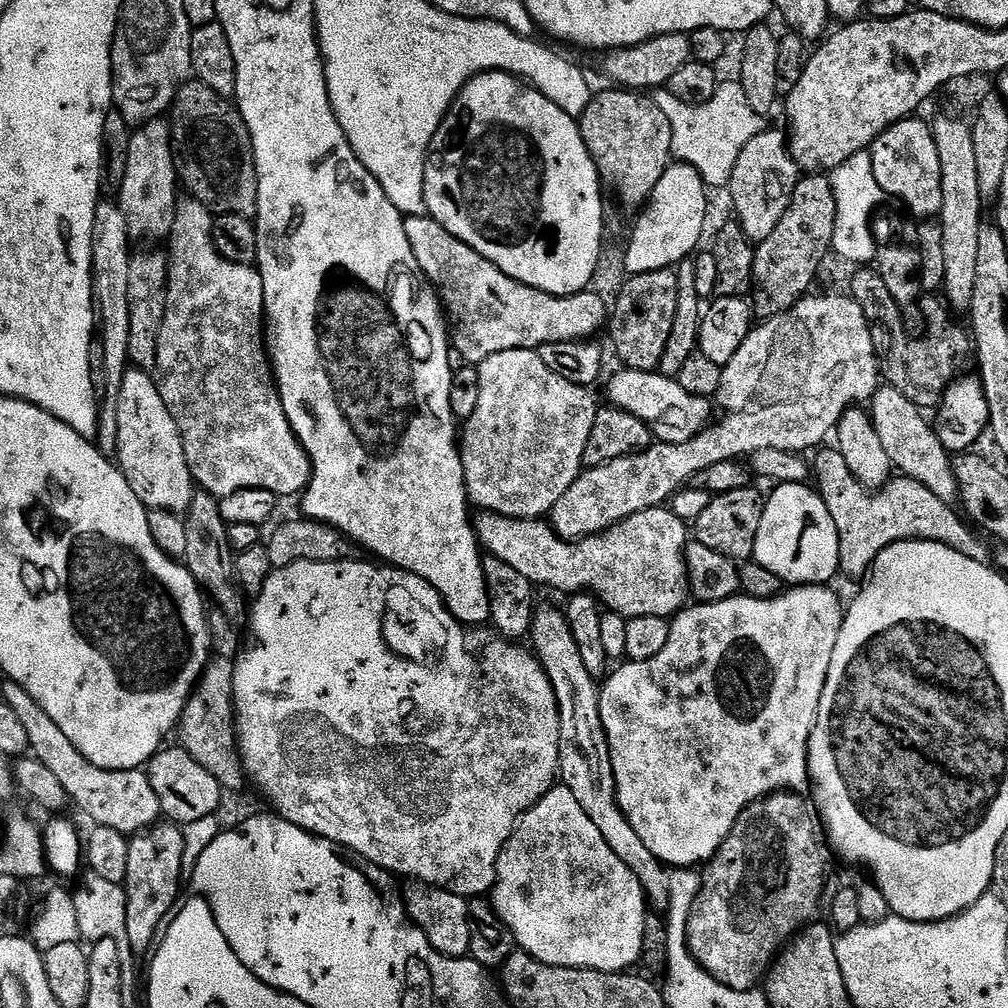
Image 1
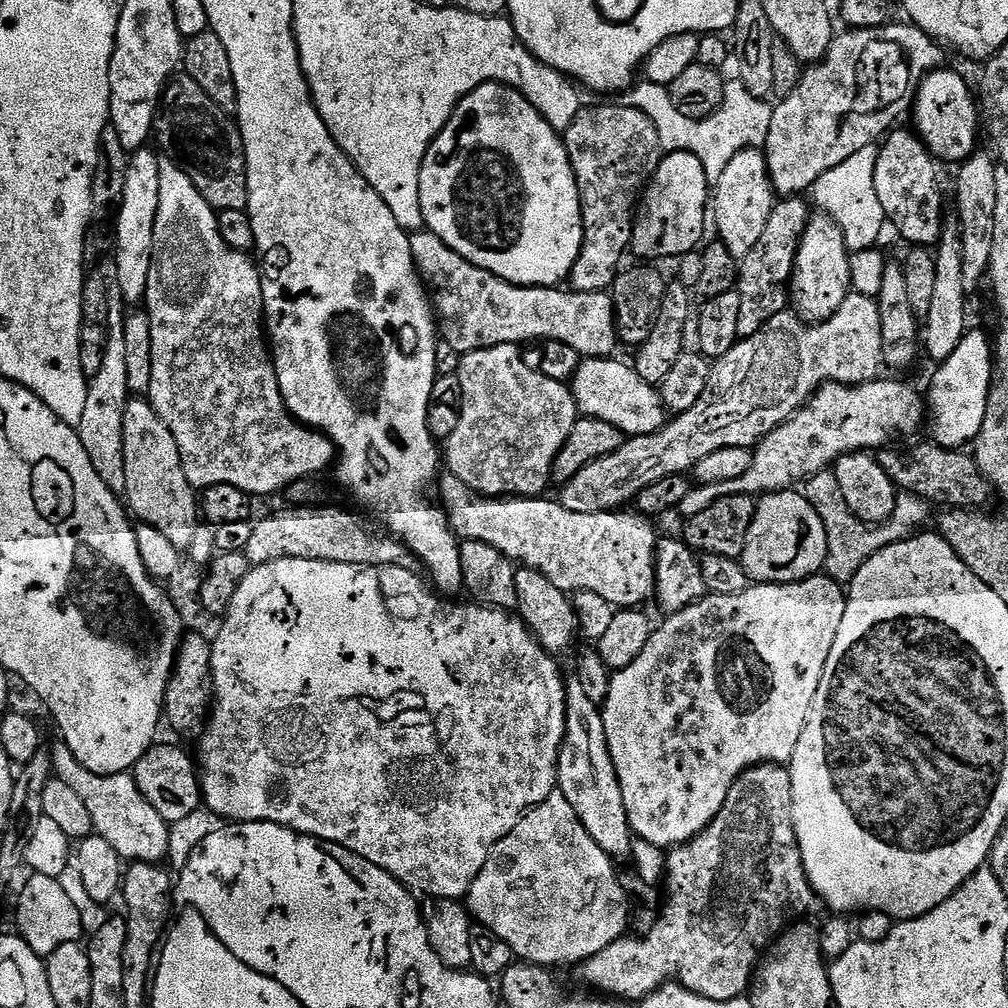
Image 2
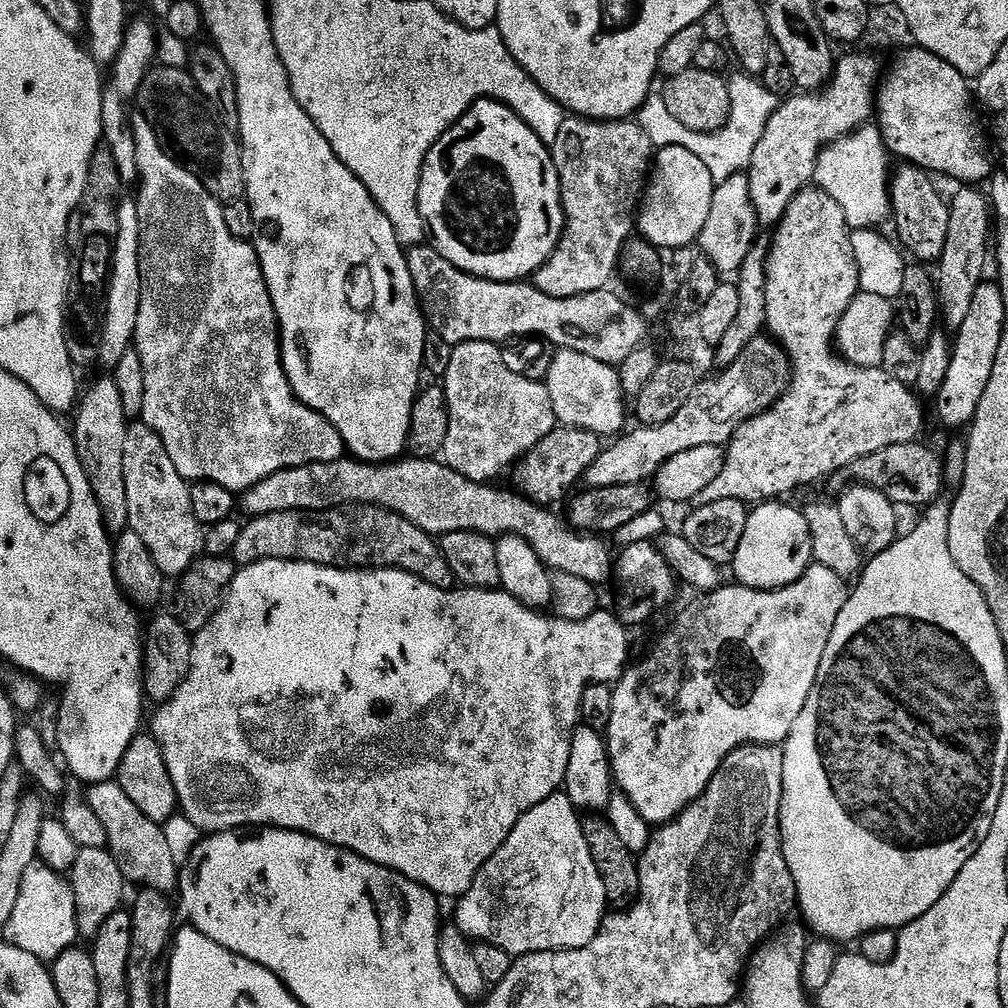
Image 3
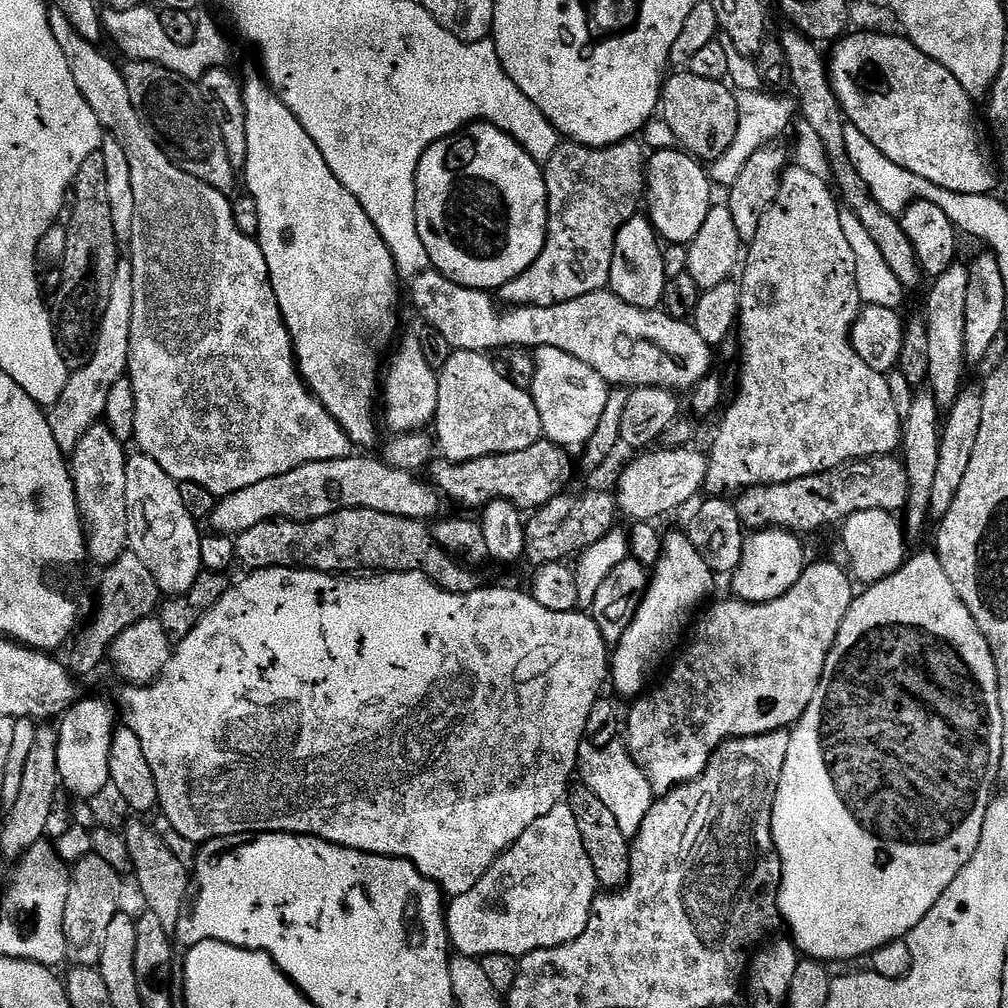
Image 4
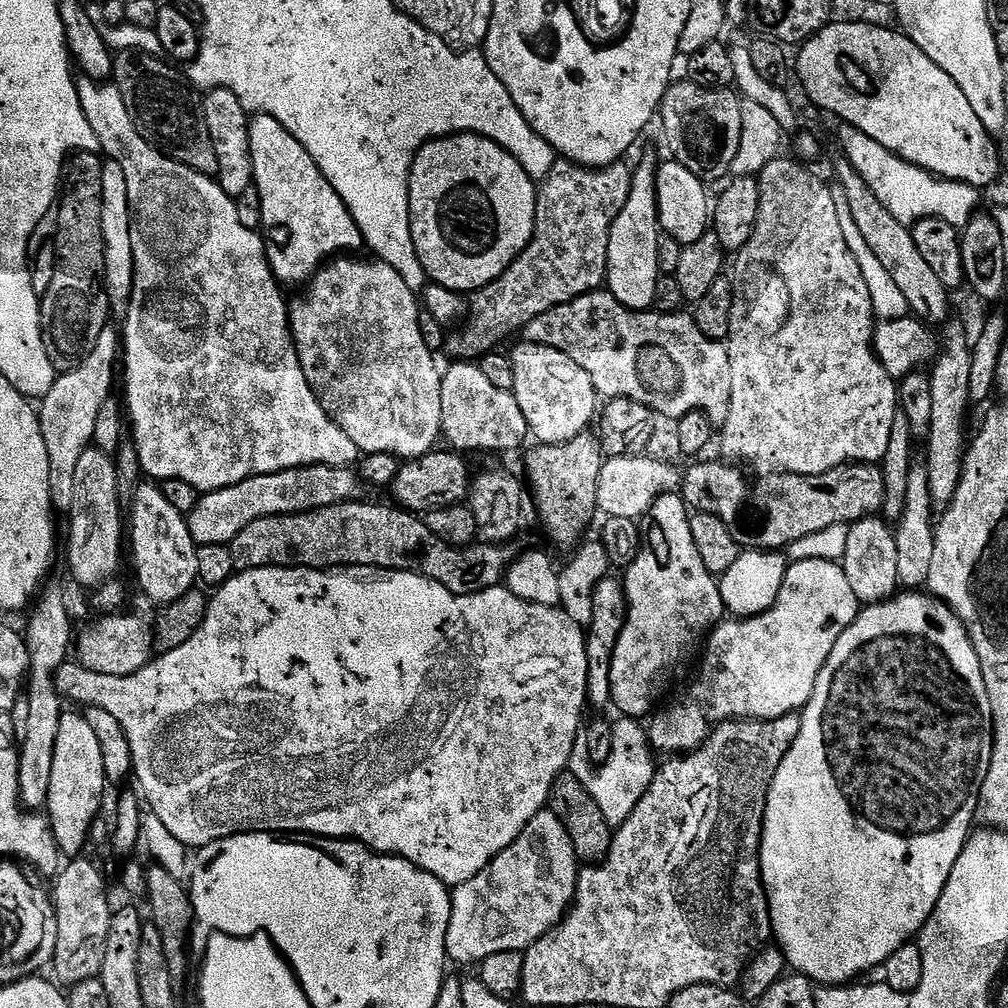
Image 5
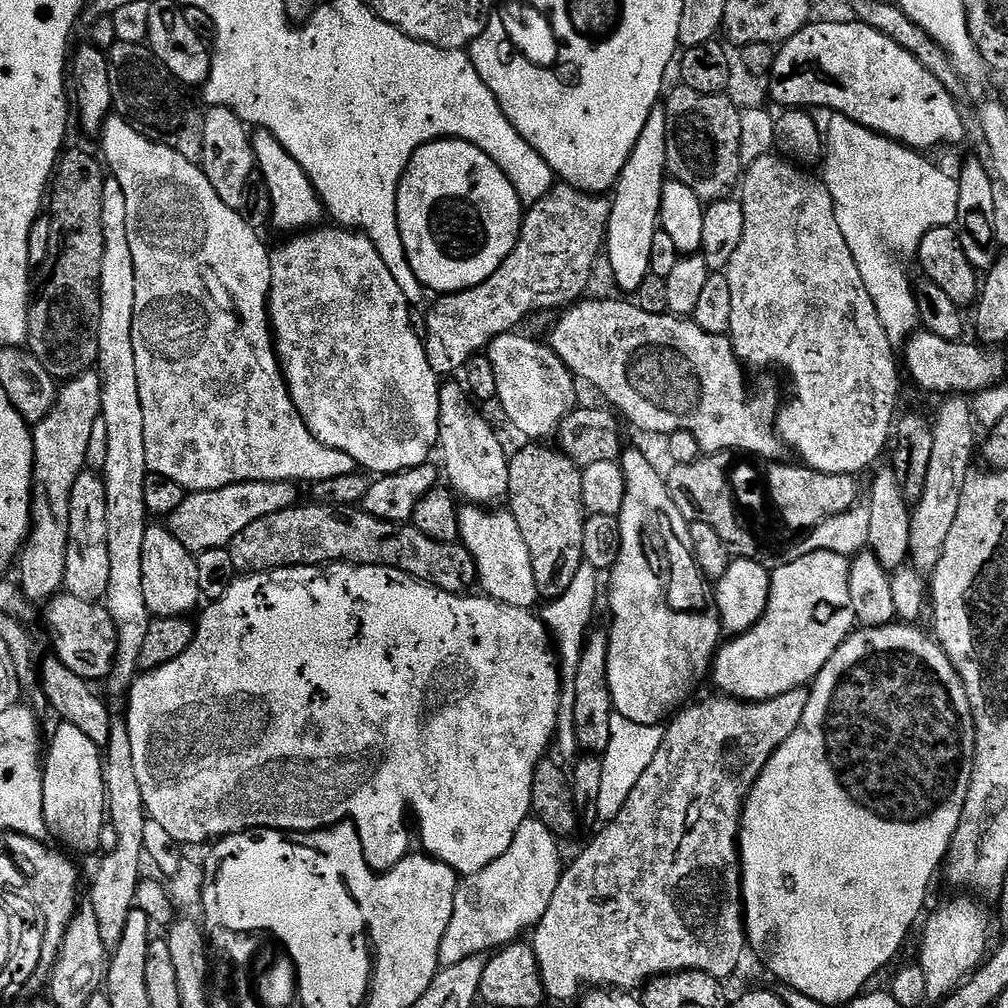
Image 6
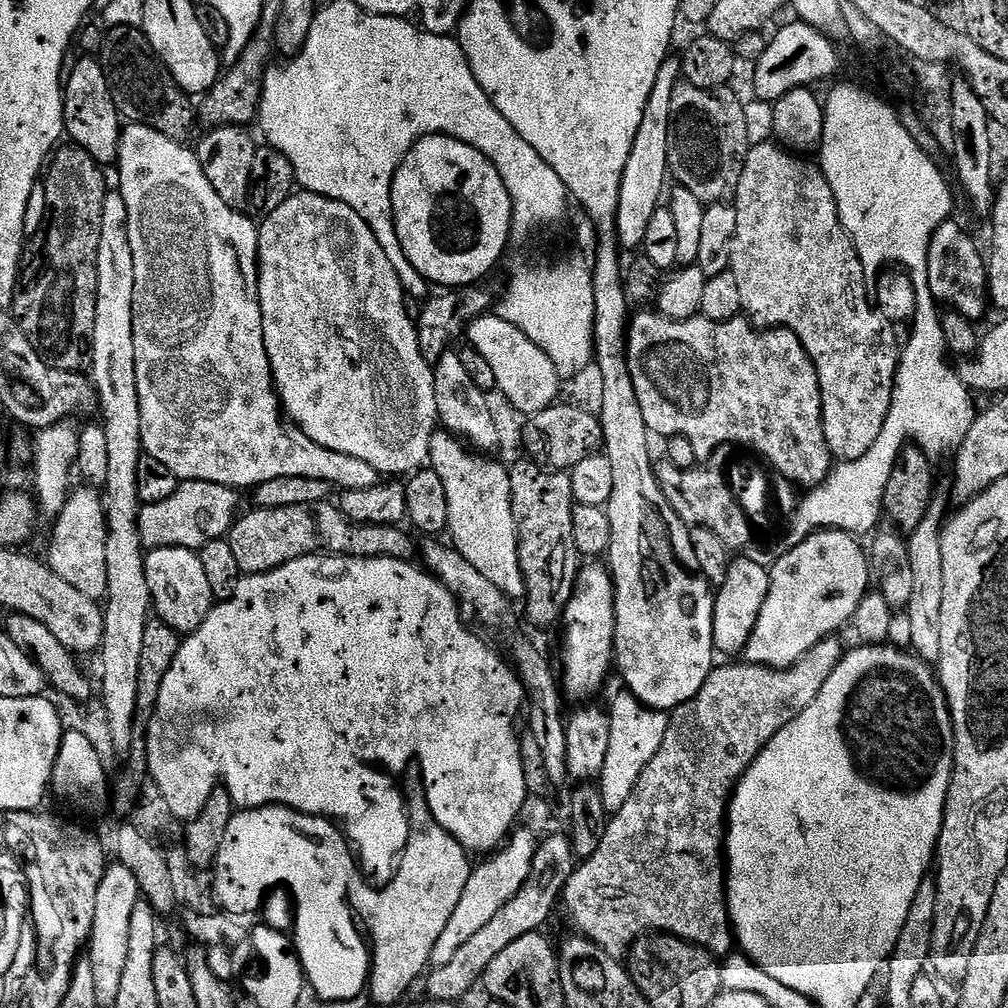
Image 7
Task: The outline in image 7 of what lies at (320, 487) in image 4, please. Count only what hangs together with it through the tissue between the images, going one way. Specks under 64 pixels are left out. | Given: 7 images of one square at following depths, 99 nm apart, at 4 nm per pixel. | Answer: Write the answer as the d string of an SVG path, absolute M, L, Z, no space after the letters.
M195 482L180 489L172 498L161 499L158 504L149 504L140 513L140 536L145 549L185 548L199 553L209 545L223 541L232 532L237 519L233 493L225 488L205 486Z

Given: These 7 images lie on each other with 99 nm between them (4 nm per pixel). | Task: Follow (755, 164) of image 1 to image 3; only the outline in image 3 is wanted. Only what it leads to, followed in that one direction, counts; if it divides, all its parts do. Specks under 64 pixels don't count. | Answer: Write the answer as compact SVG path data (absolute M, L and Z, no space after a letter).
M747 175L732 176L721 184L715 185L710 216L698 239L698 248L703 259L711 262L716 267L716 271L721 274L727 274L727 272L736 274L743 266L757 235L758 221L754 202L750 198Z

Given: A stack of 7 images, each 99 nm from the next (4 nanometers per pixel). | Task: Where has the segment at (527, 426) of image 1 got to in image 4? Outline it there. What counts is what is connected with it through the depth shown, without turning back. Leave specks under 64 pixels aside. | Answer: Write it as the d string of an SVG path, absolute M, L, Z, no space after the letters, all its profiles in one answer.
M456 350L451 355L452 357L438 368L440 381L434 421L434 429L436 428L434 440L443 459L461 461L488 455L510 454L512 451L526 450L534 441L541 439L543 426L529 389L519 388L501 369L500 373L483 352Z

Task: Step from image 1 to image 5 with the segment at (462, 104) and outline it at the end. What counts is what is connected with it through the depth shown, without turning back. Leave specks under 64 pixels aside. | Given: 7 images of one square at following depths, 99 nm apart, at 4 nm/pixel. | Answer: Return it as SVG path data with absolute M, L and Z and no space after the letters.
M453 134L423 144L408 172L406 207L418 258L429 281L457 294L475 294L493 284L526 250L536 225L537 181L501 144L486 136Z

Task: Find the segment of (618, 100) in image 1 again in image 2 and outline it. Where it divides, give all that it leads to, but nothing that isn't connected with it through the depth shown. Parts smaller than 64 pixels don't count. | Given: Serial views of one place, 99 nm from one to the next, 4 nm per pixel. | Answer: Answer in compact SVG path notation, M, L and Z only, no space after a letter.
M613 102L600 104L597 108L581 107L574 122L570 122L568 129L562 133L562 139L570 158L570 166L576 175L584 219L584 241L578 262L574 262L572 267L570 288L574 292L608 292L624 264L624 251L629 251L632 242L634 209L659 168L662 151L658 131L654 128L654 122L640 108L628 108Z

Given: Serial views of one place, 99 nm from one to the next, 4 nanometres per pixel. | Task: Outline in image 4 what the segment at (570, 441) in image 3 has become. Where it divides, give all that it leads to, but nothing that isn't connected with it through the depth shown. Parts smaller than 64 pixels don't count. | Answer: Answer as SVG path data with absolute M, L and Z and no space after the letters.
M541 438L531 444L526 450L512 451L504 455L488 455L472 460L452 461L443 458L433 459L428 467L429 481L448 499L448 497L468 508L483 509L497 499L508 500L522 512L532 512L555 496L565 491L564 484L572 480L572 460L567 447L560 447L554 442Z

